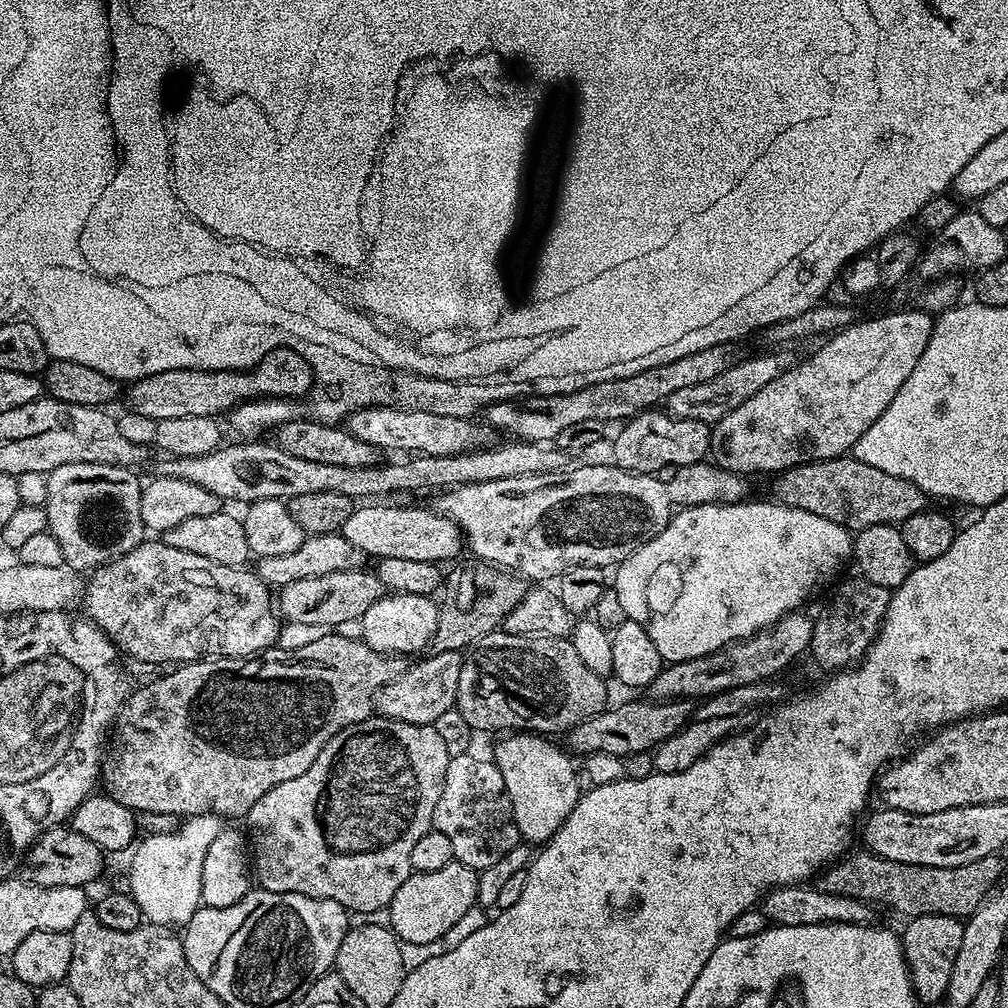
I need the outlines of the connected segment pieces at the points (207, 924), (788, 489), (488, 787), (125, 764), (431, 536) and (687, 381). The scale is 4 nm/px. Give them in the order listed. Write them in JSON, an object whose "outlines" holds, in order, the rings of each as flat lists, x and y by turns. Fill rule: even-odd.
{"outlines":[[[256,886,234,906,201,906,182,928,186,962,190,962,190,970,194,970,200,980,206,976,210,964,226,944,230,932,239,926,238,917,243,911,244,928,248,928,248,940,244,940,244,956,240,956,240,960,244,960,244,968,232,968,232,972,240,972,240,976,224,976,224,980,228,980,228,984,240,984,240,992,244,992,242,988,252,988,252,982,258,982,258,966,262,966,262,956,270,956,270,926,266,926,270,922,264,914,264,908,252,908,264,904,268,904,268,908,276,908,276,916,284,916,284,928,288,928,288,956,280,956,280,964,276,964,276,968,268,964,268,972,260,972,260,984,256,984,256,992,248,992,248,998,264,1006,278,1002,292,992,302,999,316,980,333,971,339,946,350,927,350,913,338,902,310,898,306,894,271,892]],[[852,454,799,464,787,468,785,472,775,473,771,480,771,499,775,503,785,504,798,510,810,510,810,514,822,514,822,518,830,518,830,522,838,522,838,526,847,528,853,533,870,526,883,524,898,526,906,518,914,518,914,514,925,511,930,504,929,497,925,496,918,486,914,486,914,482,906,482,906,478,894,478,894,474,886,474,886,470,878,470,875,466,866,466,866,462,857,460]],[[465,754,449,759,442,798,434,806,432,819,435,831,450,838,455,863,474,869,494,866,515,844,521,843,520,831,514,822,512,803,506,794,506,782,491,759]],[[328,634,323,639,292,651,273,646,255,658,242,656,205,658,173,667,169,671,172,672,169,676,161,675,159,678,137,687,121,707,120,714,116,717,114,731,110,736,112,764,105,763,102,768,103,791,110,798,124,800,122,806,132,809,137,814,157,812,160,816,180,816,179,818,211,815,221,818,227,818,227,816,247,817,254,802,258,802,258,798,262,798,262,794,266,794,271,788,282,782,290,782,290,778,298,778,298,774,302,774,305,770,310,770,314,758,318,758,318,754,322,754,326,742,330,742,330,738,334,738,334,734,338,734,344,728,349,728,351,724,360,724,373,715,376,697,379,696,384,686,394,679,391,662,393,663,385,653,375,652,371,646,364,643,363,639,343,634]],[[376,502,373,508,353,507,350,518,346,518,342,534,346,542,358,546,369,557,412,558,415,561,434,563,452,562,461,552,456,549,456,534,459,526,443,512,428,508,399,508,396,504]],[[736,342,706,346,706,350,674,358,674,362,666,362,665,365,656,364,653,369,626,378,602,378,594,385,576,388,573,393,502,400,489,404,482,416,483,419,488,419,489,429,497,428,498,431,505,432,508,438,554,442,562,430,567,430,577,422,597,420,605,425,611,420,627,422,638,412,647,412,663,405,670,394,683,390,685,386,698,386,698,382,710,382,710,378,718,378,722,370,730,370,730,366,742,359,740,347]]]}

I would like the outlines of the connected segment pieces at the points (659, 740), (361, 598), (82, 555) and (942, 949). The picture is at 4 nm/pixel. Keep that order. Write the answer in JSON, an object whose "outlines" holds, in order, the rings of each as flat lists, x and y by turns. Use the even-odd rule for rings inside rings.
{"outlines":[[[643,699,632,700,629,704,622,705,621,708,609,707,607,710,599,712,597,716,590,717,586,722,574,726,567,733,566,739,569,744,567,747,573,753,580,752,581,757,602,752,629,758,640,753,651,753,657,746,666,743,670,737,677,736,692,720,694,704,691,699]],[[375,571,322,574,322,578,301,578,299,582,290,582,279,589,278,612,288,624,304,623,306,626,336,630,346,623,361,620,366,610,385,595,385,586,376,577]],[[70,462,48,473,43,506,48,531,58,538,65,564,69,564,77,574,98,569,114,558,130,554,134,546,144,543,146,529,142,522,140,497,142,480,136,474,130,468,90,462]],[[926,914,913,916,902,931,904,960,908,963,908,973,912,975,912,988,921,1005,936,1004,945,999,948,992,950,974,954,970,954,958,958,958,958,948,962,946,963,923,955,916,946,914]]]}

